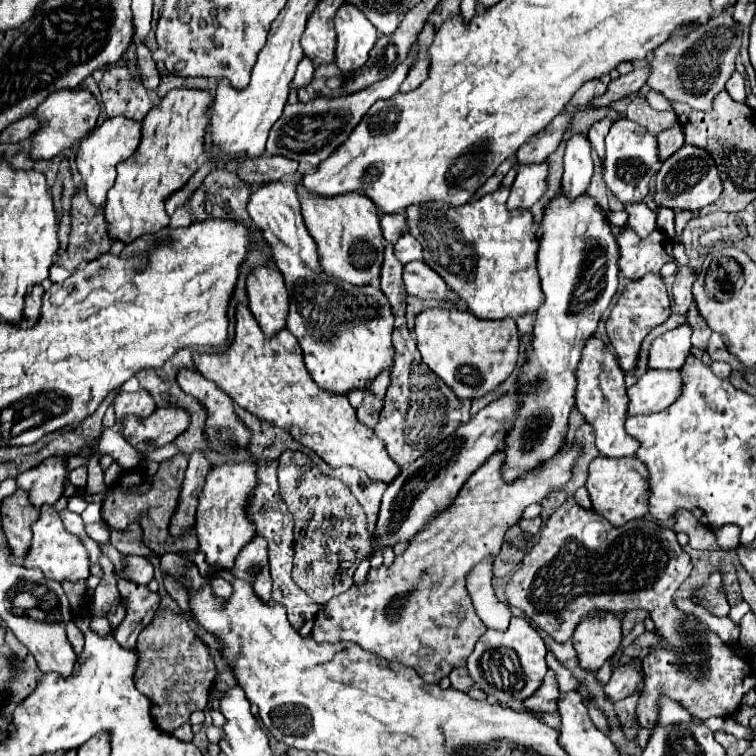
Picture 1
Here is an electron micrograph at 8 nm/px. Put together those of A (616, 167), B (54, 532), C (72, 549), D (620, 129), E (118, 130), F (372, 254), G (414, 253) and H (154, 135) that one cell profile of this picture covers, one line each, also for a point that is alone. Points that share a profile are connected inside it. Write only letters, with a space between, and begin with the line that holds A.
A D
B C
E
F
G
H

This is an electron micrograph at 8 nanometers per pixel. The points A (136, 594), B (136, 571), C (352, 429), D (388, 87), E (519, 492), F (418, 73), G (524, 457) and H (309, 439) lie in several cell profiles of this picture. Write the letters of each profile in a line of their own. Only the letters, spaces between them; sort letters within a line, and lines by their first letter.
A
B
C H
D
E
F
G

